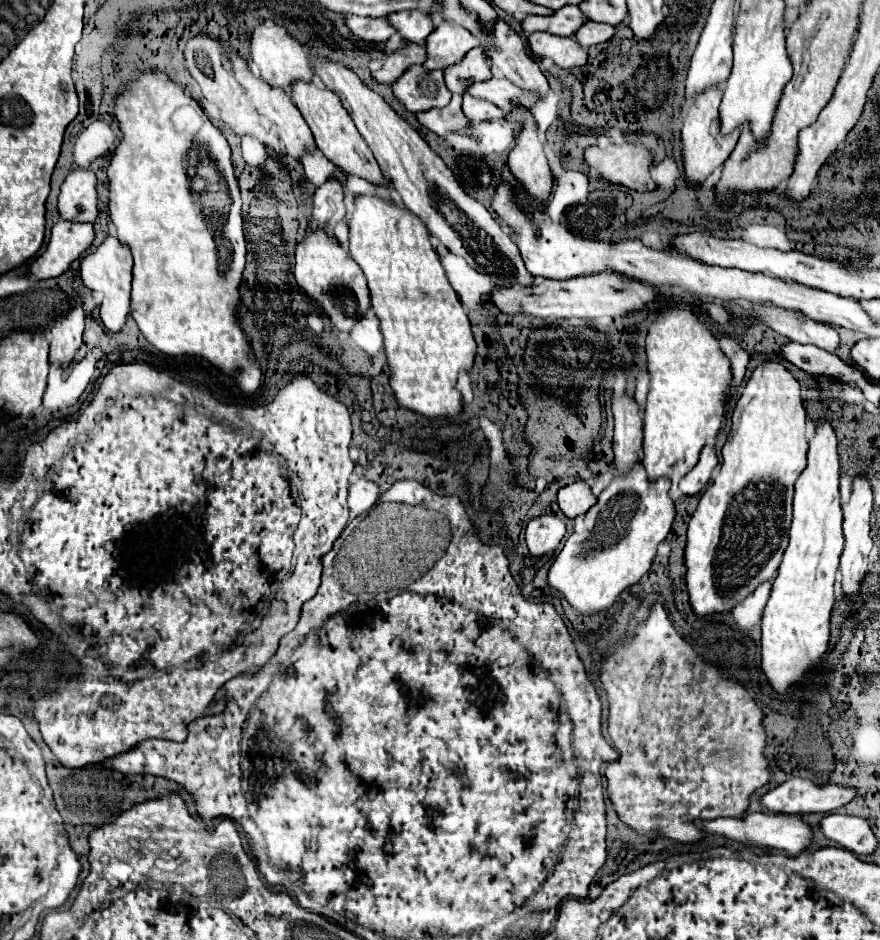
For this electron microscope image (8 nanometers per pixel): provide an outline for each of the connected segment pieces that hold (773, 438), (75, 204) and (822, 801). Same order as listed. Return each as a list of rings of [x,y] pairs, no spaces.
[[[766,362],[758,366],[732,412],[732,428],[722,448],[722,464],[712,478],[712,484],[704,490],[688,524],[688,540],[684,550],[686,590],[690,596],[692,612],[700,620],[712,614],[732,612],[760,584],[774,578],[784,548],[788,546],[794,482],[806,468],[808,442],[804,430],[806,410],[802,406],[796,378],[778,362]]]
[[[72,170],[58,196],[58,210],[70,222],[94,222],[98,218],[98,178],[92,170]]]
[[[792,778],[776,788],[768,790],[758,802],[774,814],[810,814],[810,812],[834,812],[848,804],[854,796],[850,786],[838,784],[814,784],[806,778]]]

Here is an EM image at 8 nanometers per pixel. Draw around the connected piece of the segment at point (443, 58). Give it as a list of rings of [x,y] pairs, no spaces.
[[[444,20],[426,38],[426,60],[422,66],[426,70],[434,70],[434,68],[442,70],[458,62],[474,46],[478,46],[476,36],[472,36],[466,28]]]

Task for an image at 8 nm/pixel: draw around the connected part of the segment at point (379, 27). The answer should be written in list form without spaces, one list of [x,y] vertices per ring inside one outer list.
[[[351,13],[343,14],[343,18],[348,30],[364,42],[386,42],[394,34],[394,28],[380,18],[362,18]]]

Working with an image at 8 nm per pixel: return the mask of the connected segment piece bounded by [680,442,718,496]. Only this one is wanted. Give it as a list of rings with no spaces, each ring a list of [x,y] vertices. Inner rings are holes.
[[[706,444],[700,452],[700,460],[698,464],[692,468],[692,472],[688,472],[682,480],[680,480],[680,490],[686,496],[694,496],[698,492],[702,492],[706,488],[706,484],[712,478],[714,468],[718,466],[718,458],[714,452],[714,444]]]

